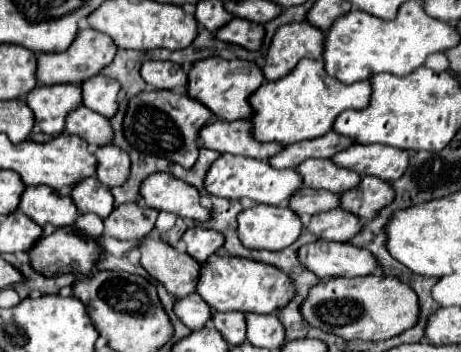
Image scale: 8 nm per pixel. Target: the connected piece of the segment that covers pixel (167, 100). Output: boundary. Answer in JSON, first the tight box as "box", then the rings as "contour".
{"box":[123,90,211,168],"contour":[[[143,90],[133,96],[127,104],[123,118],[123,134],[131,148],[143,154],[161,156],[171,162],[191,168],[199,154],[197,132],[211,118],[211,110],[189,98],[187,94],[177,94],[173,90]]]}

